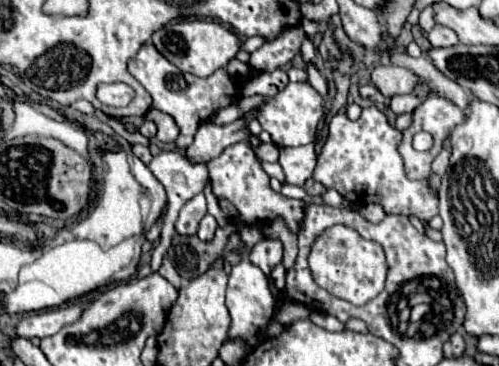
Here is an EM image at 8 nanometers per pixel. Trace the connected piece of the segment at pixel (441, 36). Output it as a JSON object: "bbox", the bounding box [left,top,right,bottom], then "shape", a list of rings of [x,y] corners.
{"bbox":[428,24,458,48],"shape":[[[436,24],[430,32],[428,32],[428,42],[432,48],[446,48],[446,46],[454,46],[458,44],[458,36],[454,34],[454,30]]]}

